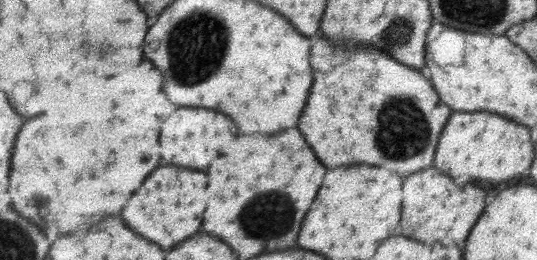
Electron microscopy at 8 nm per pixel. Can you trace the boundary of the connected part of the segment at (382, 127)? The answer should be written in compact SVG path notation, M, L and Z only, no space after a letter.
M320 31L311 49L315 83L307 107L303 111L303 119L299 121L299 129L303 131L303 135L307 135L307 143L315 147L319 159L323 159L327 167L371 163L387 167L391 171L399 171L401 175L411 175L431 165L439 133L449 115L449 107L439 103L439 97L431 89L431 83L421 75L421 71L415 71L409 65L399 63L391 53L381 51L367 42L355 45L353 57L347 57L347 45L331 43L331 39L323 36L324 31Z

